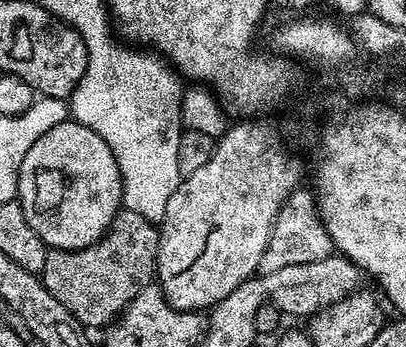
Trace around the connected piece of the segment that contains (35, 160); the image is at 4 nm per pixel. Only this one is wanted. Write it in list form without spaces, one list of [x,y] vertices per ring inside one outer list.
[[[68,120],[57,124],[57,128],[49,128],[49,132],[45,132],[29,152],[25,152],[21,168],[22,185],[17,201],[33,232],[37,232],[37,236],[41,236],[43,243],[52,250],[80,250],[91,246],[107,233],[107,227],[123,206],[123,177],[109,144],[105,144],[93,128],[85,128],[80,122]]]

